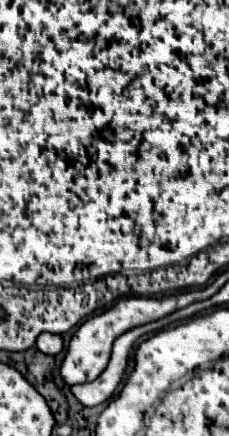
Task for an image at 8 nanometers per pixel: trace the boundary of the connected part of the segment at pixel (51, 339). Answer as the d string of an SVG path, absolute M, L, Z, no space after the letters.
M41 333L35 341L35 347L45 355L57 355L63 349L63 339L55 333Z

